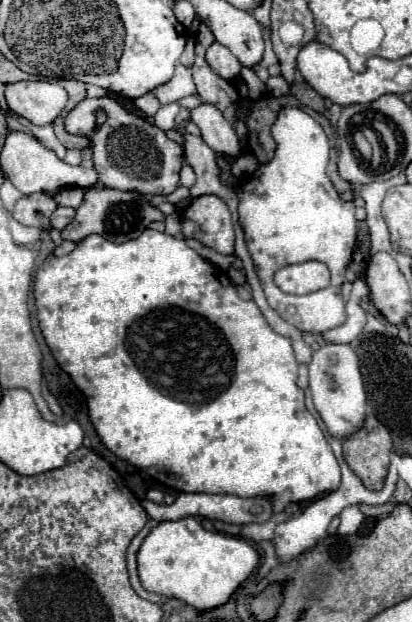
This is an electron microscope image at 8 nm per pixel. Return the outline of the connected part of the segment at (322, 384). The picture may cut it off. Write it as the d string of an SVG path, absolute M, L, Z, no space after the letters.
M323 344L317 352L313 352L313 360L309 364L309 390L315 410L333 438L343 440L363 428L367 416L367 394L359 372L359 358L349 344Z

